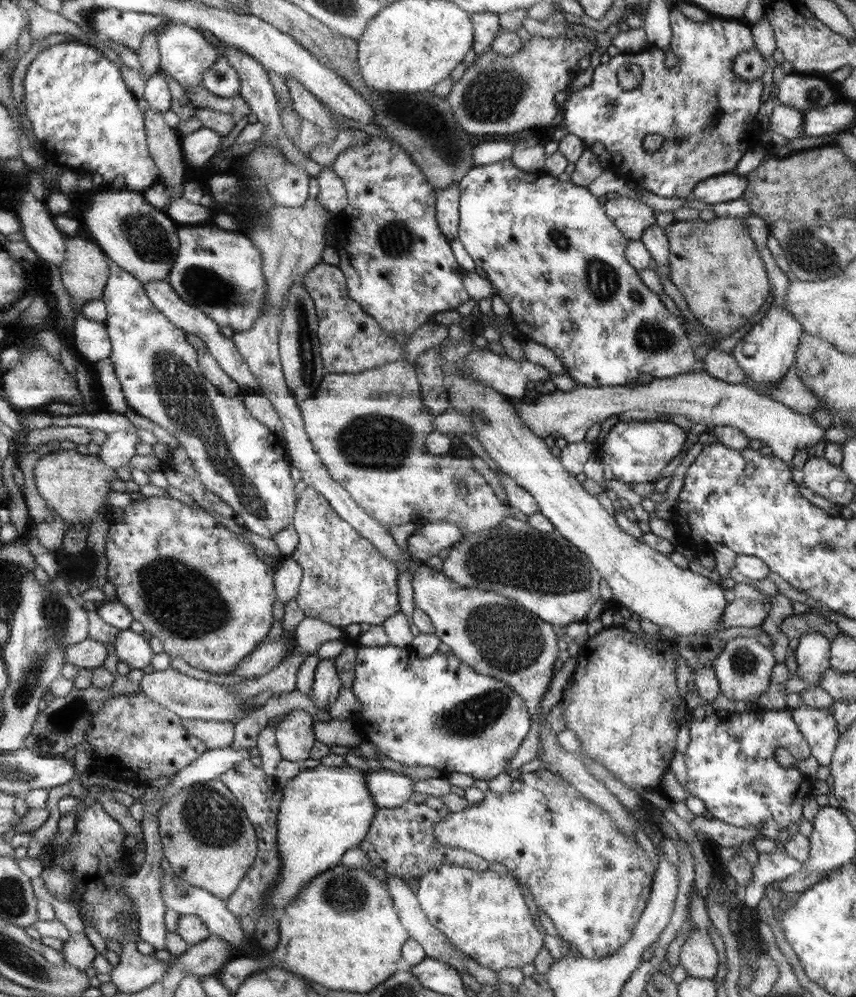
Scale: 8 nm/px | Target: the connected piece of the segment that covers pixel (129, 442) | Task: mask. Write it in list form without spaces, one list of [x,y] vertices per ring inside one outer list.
[[[118,430],[108,435],[97,454],[99,464],[106,464],[112,470],[127,466],[129,460],[136,455],[136,444],[142,442],[135,430]]]

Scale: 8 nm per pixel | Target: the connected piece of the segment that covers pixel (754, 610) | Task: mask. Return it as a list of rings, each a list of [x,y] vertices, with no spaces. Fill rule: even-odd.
[[[736,598],[728,602],[723,612],[723,628],[760,626],[768,615],[765,604],[759,600]]]

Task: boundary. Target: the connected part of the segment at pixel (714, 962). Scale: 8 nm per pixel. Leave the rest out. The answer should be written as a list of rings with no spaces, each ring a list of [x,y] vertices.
[[[697,928],[689,933],[679,957],[688,975],[714,980],[719,965],[718,950],[706,931]]]

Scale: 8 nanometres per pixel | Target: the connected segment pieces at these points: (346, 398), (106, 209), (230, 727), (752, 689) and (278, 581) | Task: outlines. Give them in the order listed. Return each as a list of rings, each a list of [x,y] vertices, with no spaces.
[[[400,359],[361,373],[327,372],[316,396],[298,401],[298,406],[310,443],[330,476],[387,529],[411,522],[415,514],[426,522],[455,523],[466,539],[476,532],[498,526],[511,516],[511,507],[496,497],[482,474],[474,469],[471,459],[426,452],[426,430],[432,428],[435,418],[423,401],[422,383],[412,363]]]
[[[105,186],[93,192],[89,204],[83,207],[82,226],[92,235],[98,244],[122,269],[135,275],[143,284],[155,280],[164,280],[171,274],[175,264],[176,252],[179,252],[179,236],[176,236],[176,224],[163,210],[148,203],[142,193],[126,188],[113,190]]]
[[[192,719],[184,722],[184,727],[196,738],[202,739],[208,749],[229,747],[234,740],[235,724],[231,722],[206,722]]]
[[[738,637],[726,642],[726,646],[711,668],[714,670],[719,681],[721,694],[733,701],[750,701],[757,699],[762,692],[768,690],[770,675],[776,666],[776,657],[770,648],[760,644],[756,638]]]
[[[292,556],[280,559],[275,574],[275,590],[278,591],[277,600],[284,604],[295,600],[299,594],[299,586],[303,580],[303,567]]]

